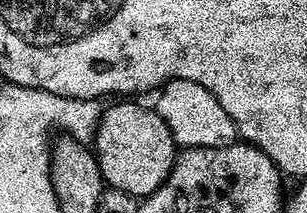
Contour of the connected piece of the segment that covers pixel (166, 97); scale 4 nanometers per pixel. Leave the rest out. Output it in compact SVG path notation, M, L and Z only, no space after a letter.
M171 79L158 88L153 100L155 111L169 125L169 133L173 133L173 141L180 148L188 147L228 147L236 142L237 132L233 117L221 109L217 97L209 93L209 89L197 85L197 81Z

